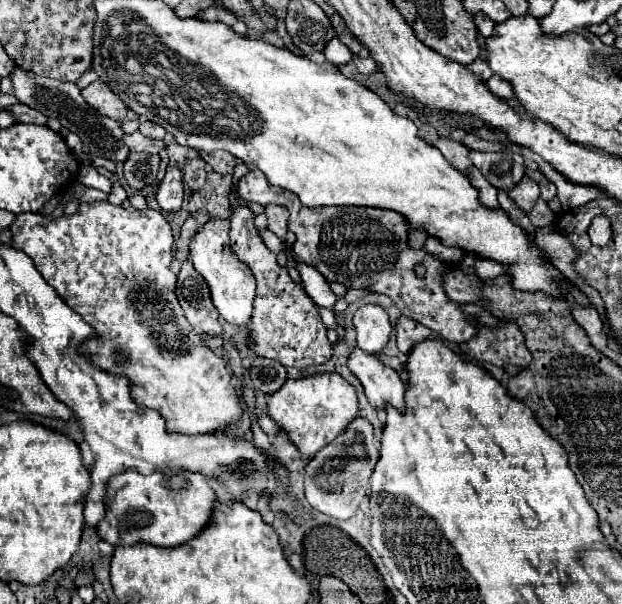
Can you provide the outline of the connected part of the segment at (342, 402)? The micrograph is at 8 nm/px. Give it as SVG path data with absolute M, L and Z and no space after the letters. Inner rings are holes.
M324 373L304 379L288 379L268 401L268 415L286 431L304 459L312 459L322 447L334 441L352 419L358 417L358 399L354 387L338 373Z

